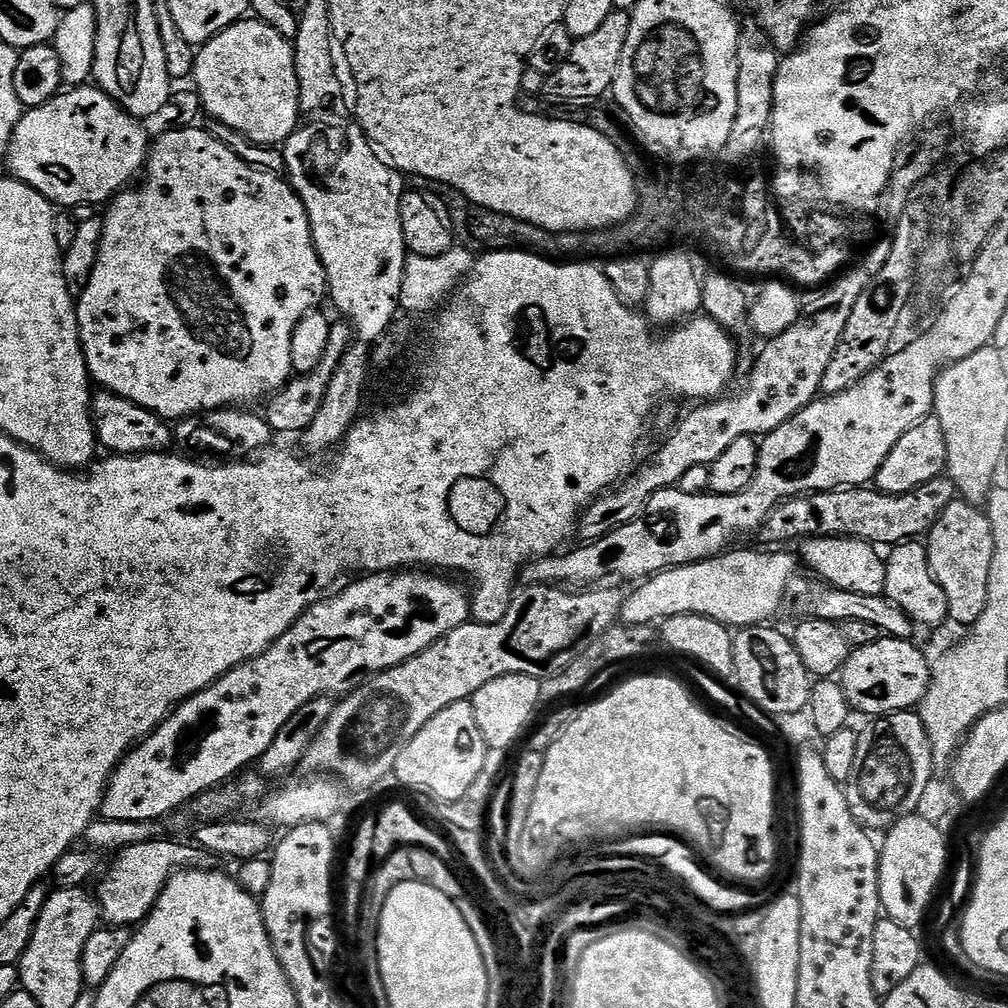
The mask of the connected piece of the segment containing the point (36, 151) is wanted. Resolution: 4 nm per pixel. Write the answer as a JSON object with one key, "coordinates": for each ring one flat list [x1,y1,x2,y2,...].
{"coordinates":[[98,86,69,87,50,102,27,109,21,115,6,157,12,171,9,172,11,179,34,186,34,190,41,192,52,205,64,210,71,210,79,204,107,205,112,197,123,192,145,171,150,135,140,124,143,123,137,117,114,103]]}

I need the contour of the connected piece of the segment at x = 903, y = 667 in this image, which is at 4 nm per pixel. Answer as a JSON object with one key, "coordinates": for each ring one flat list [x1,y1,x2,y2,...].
{"coordinates":[[881,638,878,642,870,642,870,646,862,646,849,651,844,667,838,673,842,690,846,694,846,702,850,702,853,713,860,712,867,718,888,716,892,712,907,712,915,709,922,701,930,686,932,664,918,649,912,640,894,640]]}

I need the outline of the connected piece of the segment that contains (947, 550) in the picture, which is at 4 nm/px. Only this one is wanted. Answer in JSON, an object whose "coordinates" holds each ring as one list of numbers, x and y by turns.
{"coordinates":[[957,498,942,510,942,518,927,533,926,547,928,549,928,569,934,574,938,586,942,586,942,594,946,594,948,620,951,623,971,626,982,618,982,610,988,605,988,591,990,590,990,562,994,562,994,530,988,521,987,511,983,507,968,503,963,498]]}

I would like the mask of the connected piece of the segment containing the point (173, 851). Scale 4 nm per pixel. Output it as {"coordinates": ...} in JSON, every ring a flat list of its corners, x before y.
{"coordinates":[[161,838,120,849,113,859,117,860,113,864,111,861,99,877,100,889,95,889,94,892,105,925,116,930,125,930,124,928,131,929,143,924,158,902,168,880,177,870,209,867,209,853,199,846,193,846,191,843,179,844,180,842,176,838]]}

